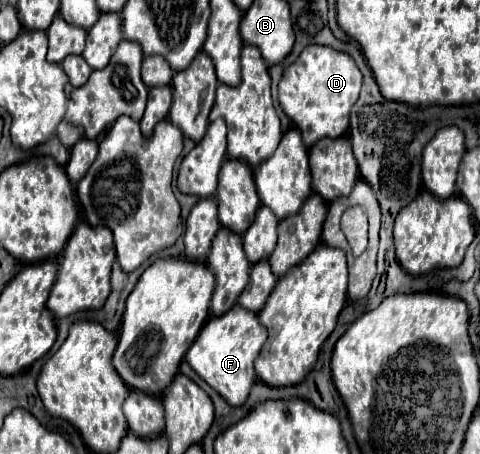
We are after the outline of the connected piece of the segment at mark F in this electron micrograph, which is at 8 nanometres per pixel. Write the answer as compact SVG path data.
M238 304L220 318L210 318L196 344L186 354L186 362L190 368L212 388L216 390L230 406L242 406L250 394L250 388L256 382L254 360L266 342L266 328L258 322L258 314L246 312Z

